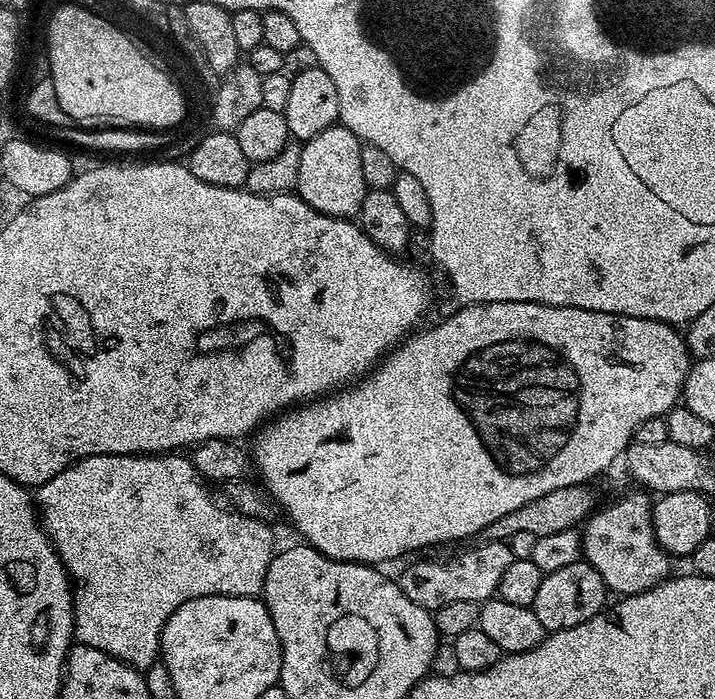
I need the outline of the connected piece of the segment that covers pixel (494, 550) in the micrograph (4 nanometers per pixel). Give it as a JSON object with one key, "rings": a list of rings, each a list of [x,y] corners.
{"rings":[[[484,540],[477,548],[460,552],[449,560],[420,560],[398,576],[398,583],[402,594],[406,594],[410,602],[422,606],[430,613],[449,602],[474,602],[481,605],[499,593],[500,583],[512,559],[512,551],[507,542]]]}

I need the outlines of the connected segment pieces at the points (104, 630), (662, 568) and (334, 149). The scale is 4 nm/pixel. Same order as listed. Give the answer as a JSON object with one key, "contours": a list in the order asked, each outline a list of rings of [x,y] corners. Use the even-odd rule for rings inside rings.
{"contours":[[[[141,454],[139,456],[87,456],[81,460],[71,464],[69,468],[62,469],[58,474],[54,474],[54,478],[50,478],[50,482],[39,485],[34,492],[34,500],[38,505],[38,515],[44,525],[45,532],[52,540],[52,544],[56,548],[56,553],[60,556],[60,561],[64,563],[64,567],[68,570],[68,579],[72,581],[72,613],[74,614],[74,633],[75,639],[86,646],[94,646],[94,650],[102,650],[108,656],[118,658],[122,662],[126,662],[132,668],[147,670],[152,664],[161,659],[160,654],[160,635],[166,626],[166,622],[170,618],[170,614],[174,614],[174,610],[178,610],[178,606],[182,606],[186,602],[190,602],[194,598],[206,598],[207,596],[255,596],[259,597],[264,591],[264,583],[266,582],[266,570],[270,566],[274,555],[274,547],[272,548],[272,528],[267,523],[254,519],[254,517],[246,517],[242,512],[229,510],[219,504],[214,495],[213,489],[209,487],[199,470],[192,465],[191,459],[184,454]]],[[[636,491],[640,492],[628,492],[605,508],[597,507],[582,525],[583,559],[602,574],[602,582],[612,594],[633,596],[645,592],[669,579],[673,571],[673,561],[656,541],[652,529],[653,501],[647,491]]],[[[337,122],[303,141],[294,192],[314,210],[339,220],[359,217],[362,198],[369,190],[362,178],[362,141],[349,128]]]]}

